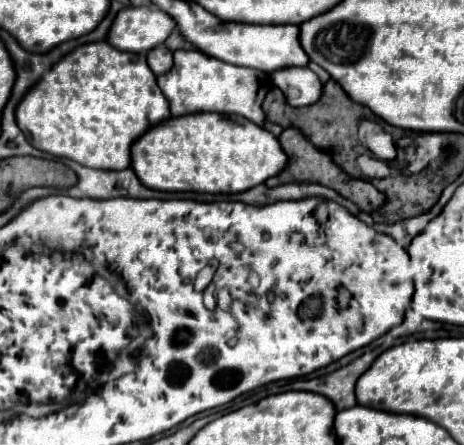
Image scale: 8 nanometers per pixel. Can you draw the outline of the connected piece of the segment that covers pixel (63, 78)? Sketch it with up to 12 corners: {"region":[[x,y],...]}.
{"region":[[92,42],[18,102],[32,146],[124,170],[170,118],[144,52]]}

